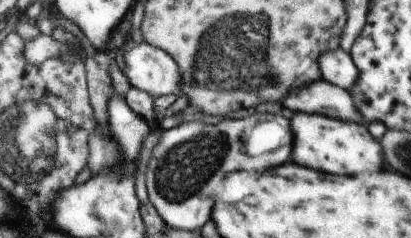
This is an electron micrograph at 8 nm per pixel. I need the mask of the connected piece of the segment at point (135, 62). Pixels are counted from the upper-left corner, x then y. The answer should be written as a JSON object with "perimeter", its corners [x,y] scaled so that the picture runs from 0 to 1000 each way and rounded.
{"perimeter":[[[353,172],[311,202],[297,307],[319,366],[358,387],[367,412],[428,395],[436,378],[436,286],[389,202]]]}

